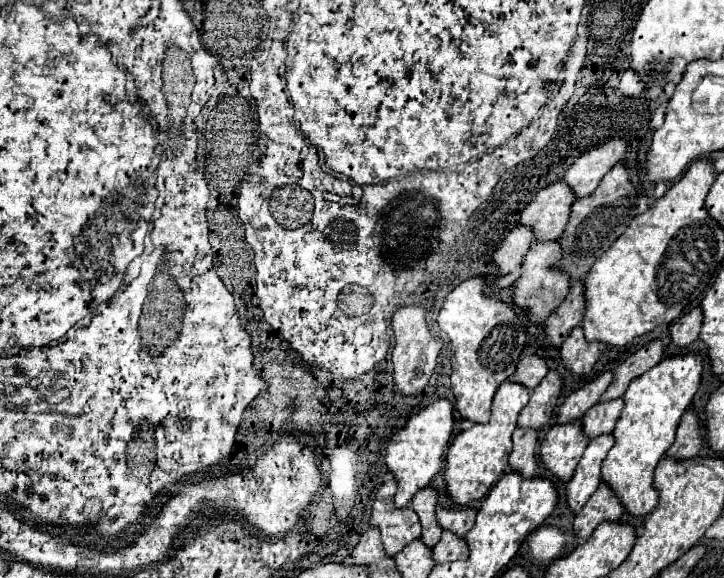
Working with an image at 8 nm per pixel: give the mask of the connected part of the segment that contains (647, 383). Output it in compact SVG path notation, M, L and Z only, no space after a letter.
M699 352L677 354L661 360L643 376L635 378L623 396L625 408L613 430L615 446L603 460L601 476L603 482L615 488L613 492L633 516L645 516L659 502L659 494L653 486L655 464L659 464L659 460L667 454L667 448L671 448L675 440L675 428L701 386L701 374L703 356Z

